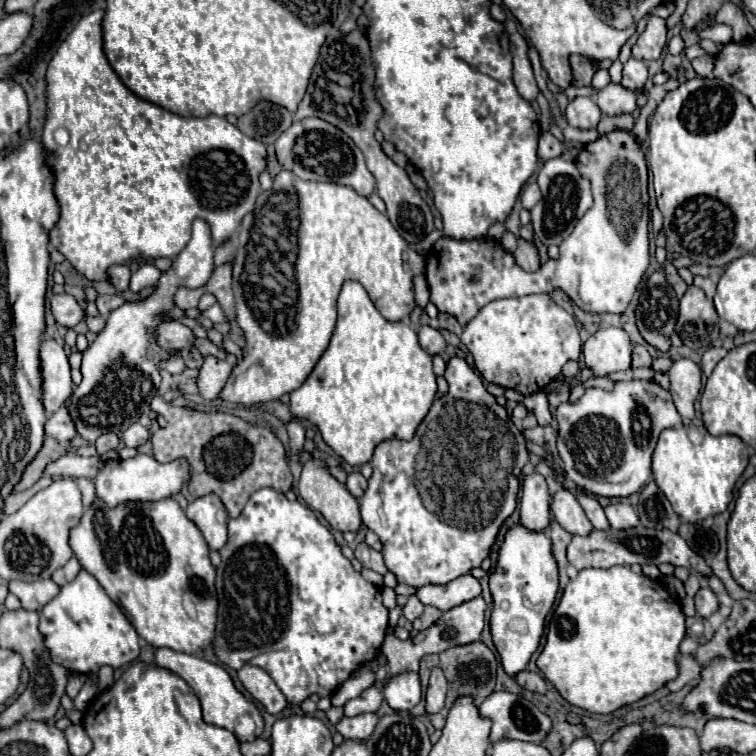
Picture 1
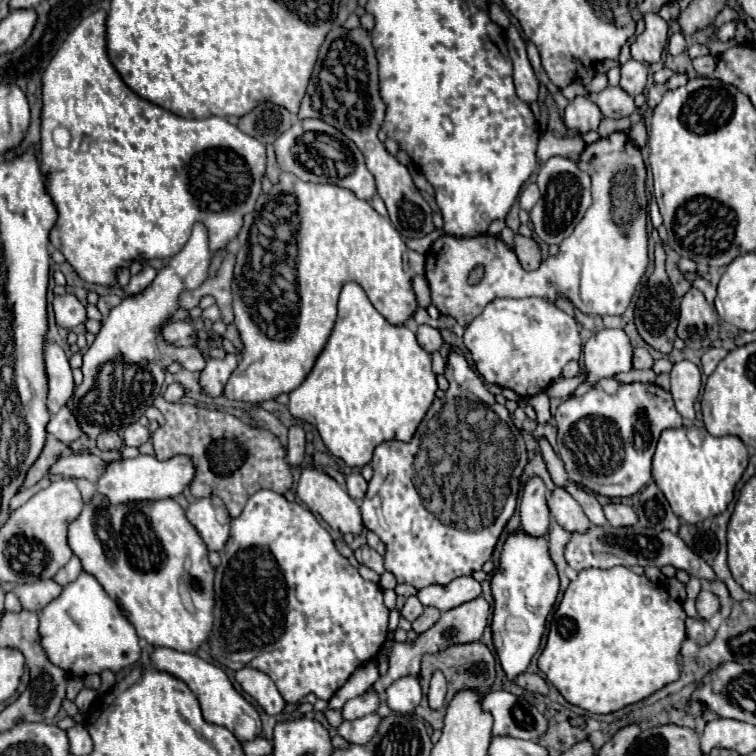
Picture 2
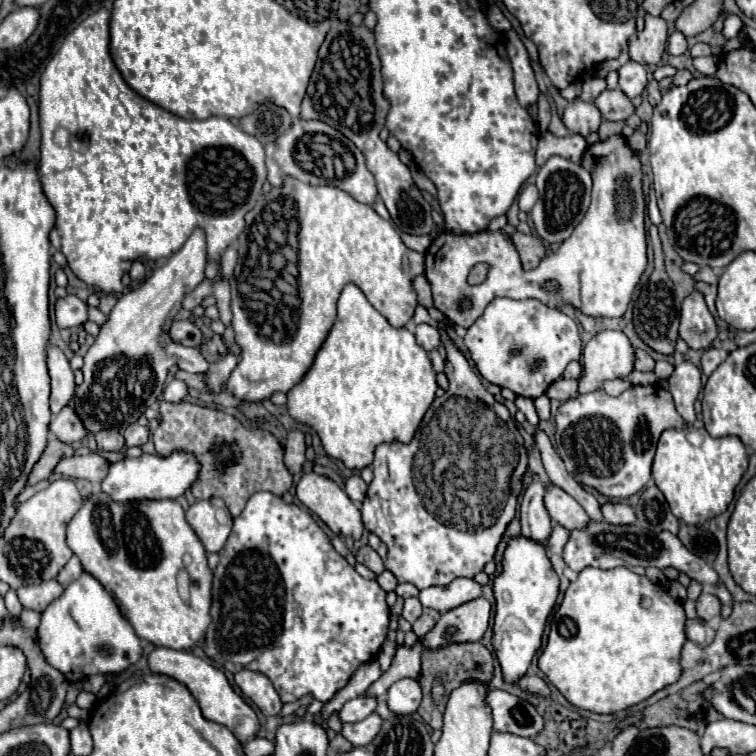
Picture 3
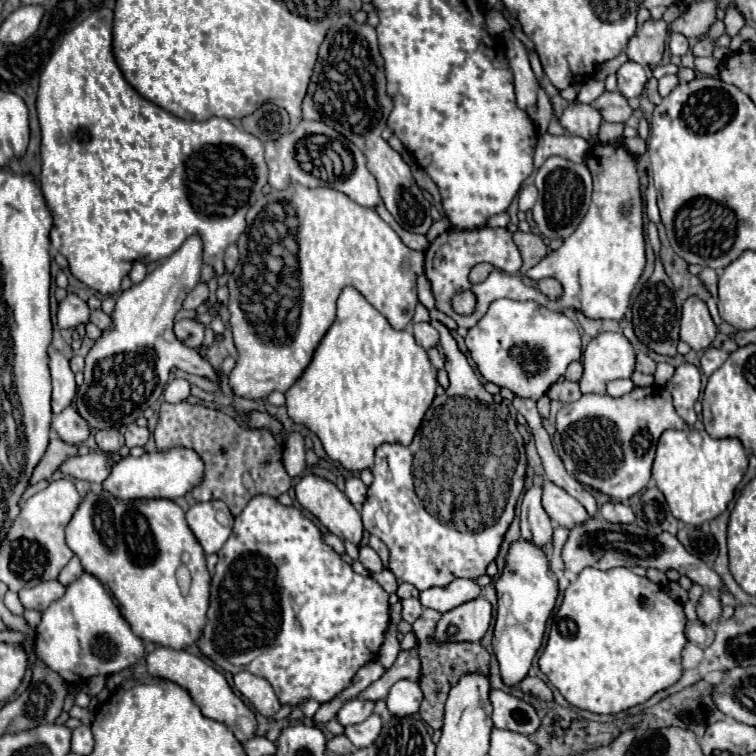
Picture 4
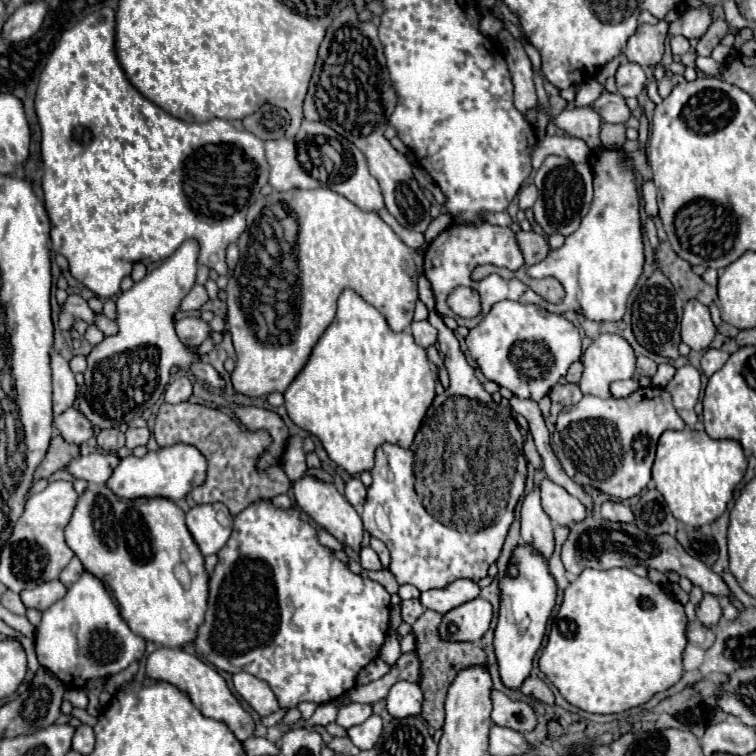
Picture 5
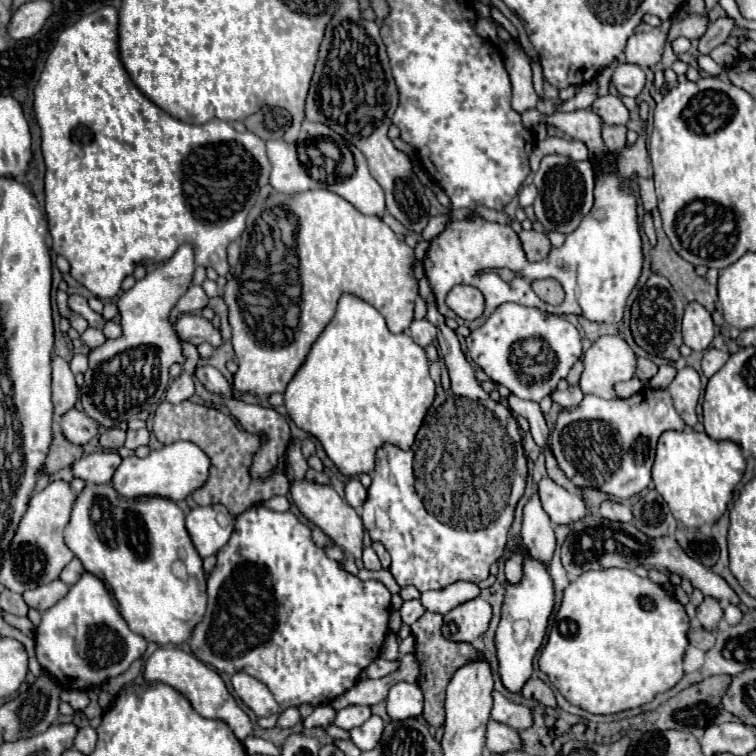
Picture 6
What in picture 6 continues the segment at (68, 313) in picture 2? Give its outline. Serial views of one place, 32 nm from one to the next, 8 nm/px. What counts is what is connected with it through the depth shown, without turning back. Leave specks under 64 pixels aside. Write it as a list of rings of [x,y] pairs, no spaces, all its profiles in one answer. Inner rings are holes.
[[[76,294],[68,296],[68,308],[70,308],[74,314],[86,318],[88,324],[92,324],[92,326],[96,326],[96,328],[98,328],[100,322],[102,322],[102,316],[96,314],[96,312],[88,306],[88,302],[86,302],[84,296],[76,296]]]

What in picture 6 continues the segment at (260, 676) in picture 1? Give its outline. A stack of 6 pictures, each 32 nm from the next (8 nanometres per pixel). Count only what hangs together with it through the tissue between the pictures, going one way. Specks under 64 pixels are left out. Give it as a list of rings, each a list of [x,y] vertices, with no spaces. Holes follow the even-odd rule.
[[[236,672],[232,676],[232,686],[234,686],[234,692],[240,696],[240,700],[250,710],[254,710],[256,716],[260,716],[260,718],[270,716],[280,710],[274,700],[274,694],[268,690],[268,686],[250,674]]]

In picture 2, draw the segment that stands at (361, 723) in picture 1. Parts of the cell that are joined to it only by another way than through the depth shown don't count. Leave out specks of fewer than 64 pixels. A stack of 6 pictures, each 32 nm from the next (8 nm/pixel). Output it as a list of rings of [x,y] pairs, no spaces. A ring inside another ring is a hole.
[[[368,714],[360,720],[342,720],[342,724],[338,726],[338,734],[352,744],[366,744],[374,736],[380,720],[382,718],[378,714]]]

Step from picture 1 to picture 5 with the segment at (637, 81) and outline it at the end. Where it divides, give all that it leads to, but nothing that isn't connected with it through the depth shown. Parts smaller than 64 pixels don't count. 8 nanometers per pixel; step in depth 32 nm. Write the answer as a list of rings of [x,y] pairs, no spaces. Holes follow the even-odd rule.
[[[626,62],[626,64],[622,64],[618,68],[616,86],[618,86],[618,92],[624,98],[638,96],[644,90],[644,84],[646,84],[646,74],[644,74],[644,70],[638,64]]]

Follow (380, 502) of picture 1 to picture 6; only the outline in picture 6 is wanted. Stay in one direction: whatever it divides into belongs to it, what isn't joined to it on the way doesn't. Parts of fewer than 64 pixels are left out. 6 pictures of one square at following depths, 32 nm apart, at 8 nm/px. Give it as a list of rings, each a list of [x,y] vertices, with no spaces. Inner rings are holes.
[[[436,304],[428,306],[426,318],[438,328],[438,344],[452,386],[446,392],[446,400],[426,414],[424,424],[418,430],[418,442],[412,450],[404,452],[392,444],[378,448],[376,468],[362,512],[362,522],[370,538],[382,542],[392,556],[390,572],[396,582],[400,586],[416,586],[420,592],[438,590],[456,580],[480,582],[488,578],[490,566],[502,556],[514,520],[514,508],[526,486],[526,454],[518,428],[514,434],[508,430],[508,422],[512,420],[510,410],[494,402],[482,390],[472,366],[460,350],[454,330],[444,324],[444,316],[438,312]]]

